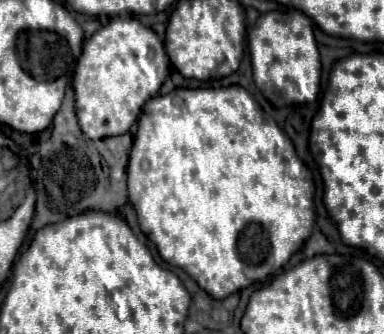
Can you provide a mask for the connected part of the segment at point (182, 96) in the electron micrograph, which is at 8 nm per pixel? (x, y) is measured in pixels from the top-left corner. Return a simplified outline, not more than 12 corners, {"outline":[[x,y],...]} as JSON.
{"outline":[[242,86],[150,98],[128,196],[212,298],[314,228],[311,171]]}

